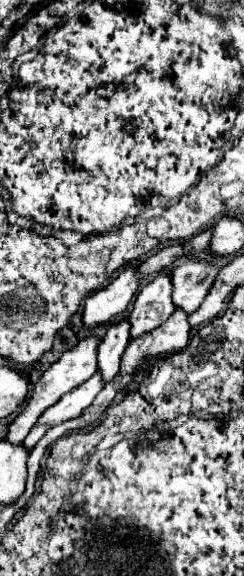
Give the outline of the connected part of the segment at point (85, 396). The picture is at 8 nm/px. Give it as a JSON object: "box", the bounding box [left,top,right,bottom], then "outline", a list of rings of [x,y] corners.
{"box":[24,372,104,452],"outline":[[[96,372],[90,380],[86,380],[86,384],[74,388],[72,392],[64,394],[60,402],[56,402],[52,408],[48,408],[40,420],[36,422],[36,428],[32,428],[32,432],[26,436],[24,440],[24,448],[28,448],[28,452],[36,446],[36,442],[56,424],[66,422],[70,418],[76,418],[82,414],[82,410],[86,406],[92,404],[92,400],[98,396],[98,392],[104,388],[104,382],[100,378],[100,374]]]}

